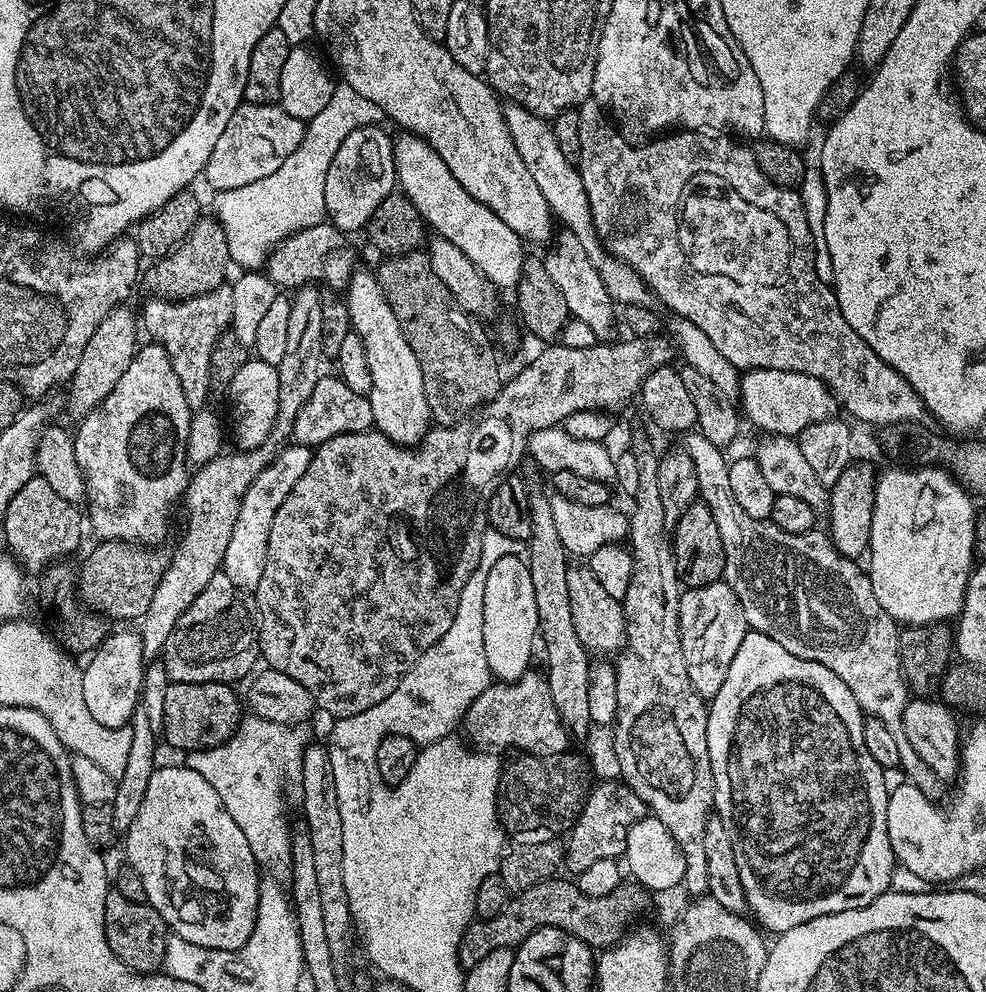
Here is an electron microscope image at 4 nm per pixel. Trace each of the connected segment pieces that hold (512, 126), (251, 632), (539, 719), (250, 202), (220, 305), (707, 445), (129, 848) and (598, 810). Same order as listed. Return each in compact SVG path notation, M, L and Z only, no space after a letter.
M511 102L505 103L503 109L504 121L510 130L510 138L514 138L514 147L518 150L522 162L526 162L526 170L530 170L534 183L538 185L538 190L542 190L548 209L552 211L553 217L559 218L559 221L561 218L564 222L563 227L574 234L578 242L582 242L586 254L590 254L590 262L594 262L613 300L620 306L625 304L651 305L654 297L644 280L633 270L632 265L625 264L623 260L618 260L615 256L609 256L604 250L604 245L597 240L590 214L590 202L586 194L586 186L582 186L580 169L569 156L562 154L562 149L558 147L558 141L554 138L551 123L545 117Z
M221 570L214 578L210 578L202 594L190 602L190 608L174 626L170 638L166 638L166 646L162 653L164 672L168 675L169 681L173 684L178 682L218 682L219 684L232 684L240 680L244 675L257 667L260 655L260 630L258 617L251 599L248 600L245 593Z
M535 670L524 672L522 678L511 682L489 684L482 694L478 694L478 698L474 698L462 724L468 727L473 745L487 746L492 750L516 748L512 750L529 756L553 756L567 752L570 748L570 733L560 723L554 698L550 698L547 675L540 673L539 676Z
M337 83L334 94L330 94L330 102L326 102L326 107L313 120L307 121L298 150L294 150L294 154L290 154L274 174L258 178L258 182L250 182L250 186L216 192L214 216L226 234L229 261L235 267L237 264L240 270L263 269L269 252L281 240L298 230L325 223L326 170L330 170L338 146L342 146L354 130L371 124L379 125L384 119L384 111L374 106L370 98L362 98L362 94L349 84Z
M224 283L222 286L218 286L214 290L210 290L206 294L198 294L197 296L186 296L183 300L162 300L159 298L145 299L144 304L144 318L142 314L142 328L143 331L149 332L151 339L157 344L161 344L166 350L166 354L170 358L170 366L174 366L174 374L178 374L178 386L182 386L182 394L186 394L186 402L188 407L193 410L199 410L209 403L210 400L210 350L214 350L214 342L218 342L218 338L222 333L229 331L232 315L234 314L234 290L231 283Z
M692 434L687 440L686 450L694 462L698 476L699 499L710 510L714 522L718 522L718 534L722 534L722 580L732 587L734 594L738 594L738 602L742 602L749 629L774 638L778 646L786 646L786 650L790 654L798 654L798 658L813 660L826 666L826 670L834 670L834 674L838 674L838 678L842 678L842 682L850 686L850 694L854 694L865 717L873 716L886 722L890 734L894 734L900 759L899 771L908 775L908 780L912 783L909 785L917 792L933 798L939 797L942 782L934 774L934 770L930 770L930 766L926 766L926 762L922 762L922 758L914 754L914 746L910 746L910 738L906 738L906 730L902 726L902 714L908 705L910 693L900 669L901 629L886 614L886 610L882 610L878 598L874 598L874 586L867 571L857 561L843 556L832 545L827 531L786 534L786 530L774 526L771 519L750 518L750 514L746 514L742 506L738 506L734 490L730 490L729 457L724 457L725 453L705 436Z
M183 763L168 764L165 768L163 766L157 767L147 783L146 792L142 797L142 806L139 807L138 814L135 815L134 822L123 840L124 852L128 855L127 867L133 868L142 878L142 886L146 886L148 903L151 904L154 910L158 910L158 914L162 914L171 935L179 936L180 939L190 942L194 946L202 946L204 949L234 950L235 952L247 942L254 930L254 922L258 914L262 872L256 863L254 854L250 850L250 842L246 842L246 834L242 834L238 822L234 822L234 818L230 818L230 814L226 814L226 806L222 806L222 798L218 798L214 786L210 786L210 782L206 782L206 778L202 778L202 774L190 770Z
M619 778L604 780L589 791L584 808L577 816L566 836L563 867L569 868L572 874L579 874L585 868L594 866L599 860L616 860L623 857L626 850L626 834L634 822L649 815L648 807L630 790L630 786Z

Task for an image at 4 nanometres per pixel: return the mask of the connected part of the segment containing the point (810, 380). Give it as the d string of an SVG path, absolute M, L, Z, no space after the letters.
M753 368L741 375L738 404L747 423L749 420L761 428L764 434L793 438L799 437L800 432L806 430L806 426L831 420L838 412L836 397L818 378L810 374L773 368Z

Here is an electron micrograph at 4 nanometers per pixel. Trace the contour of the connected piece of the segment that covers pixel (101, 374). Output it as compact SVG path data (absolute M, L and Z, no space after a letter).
M124 304L112 308L110 314L106 314L98 324L98 328L94 330L94 334L90 336L85 349L82 350L82 357L78 360L66 390L69 396L68 410L76 416L75 418L88 416L105 400L106 395L114 390L127 367L133 362L140 342L138 334L140 335L140 328L137 315L135 318L133 312Z

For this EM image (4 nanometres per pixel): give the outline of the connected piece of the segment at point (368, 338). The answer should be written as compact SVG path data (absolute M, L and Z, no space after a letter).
M360 270L353 275L346 289L346 303L352 331L362 338L362 346L366 346L366 362L370 365L367 397L375 431L386 434L386 438L396 444L415 446L421 443L430 427L422 366L418 366L418 358L414 358L414 350L410 350L410 342L406 342L402 326L398 326L398 318L394 318L394 310L390 310L390 302L386 302L380 283L371 271Z

